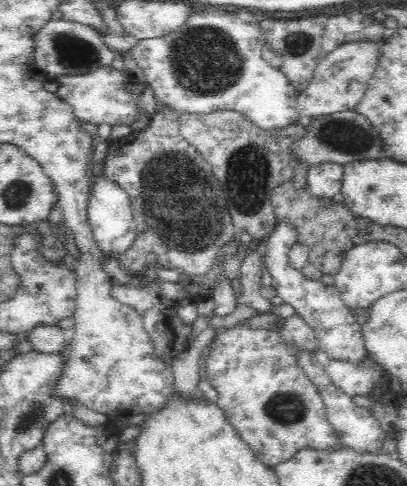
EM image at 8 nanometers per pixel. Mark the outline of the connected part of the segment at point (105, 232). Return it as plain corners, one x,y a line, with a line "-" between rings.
103,176
91,184
88,200
88,220
94,237
102,251
110,256
118,256
128,250
136,240
137,226
133,217
130,197
118,185

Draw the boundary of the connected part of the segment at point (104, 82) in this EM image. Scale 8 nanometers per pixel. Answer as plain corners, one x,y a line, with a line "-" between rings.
108,65
80,76
62,76
57,80
59,89
56,95
73,108
73,114
80,122
132,125
138,120
133,100
125,87
125,71
118,71

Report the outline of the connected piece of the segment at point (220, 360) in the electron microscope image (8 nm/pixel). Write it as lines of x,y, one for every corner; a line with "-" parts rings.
234,326
232,329
226,329
209,348
206,366
202,370
202,378
217,392
216,405
224,409
228,421
254,451
256,458
271,468
280,462
290,460
300,450
338,452
345,448
328,420
316,385
296,367
293,350
283,338
284,335
282,331
248,329
248,327

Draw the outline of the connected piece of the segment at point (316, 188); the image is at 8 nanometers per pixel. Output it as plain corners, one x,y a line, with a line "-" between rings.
333,162
312,165
305,178
306,192
321,197
340,197
343,165

